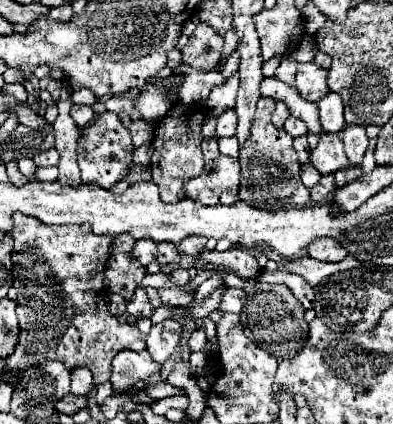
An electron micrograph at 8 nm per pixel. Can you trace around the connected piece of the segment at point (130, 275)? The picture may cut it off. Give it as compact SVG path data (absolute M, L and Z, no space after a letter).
M129 252L111 254L105 270L105 290L109 294L115 292L121 294L125 300L131 300L145 274L147 270L137 264L137 260Z

